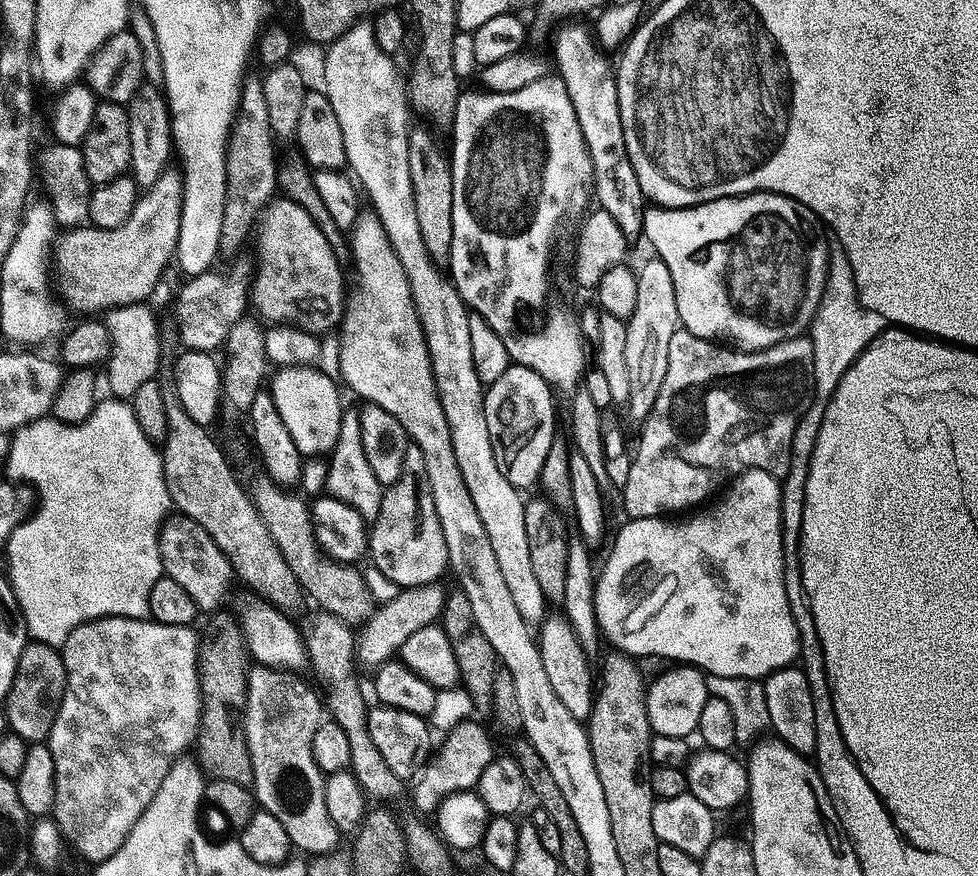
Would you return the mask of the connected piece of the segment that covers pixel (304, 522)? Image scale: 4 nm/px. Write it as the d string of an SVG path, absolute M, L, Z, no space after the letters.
M261 478L256 484L254 503L276 539L276 547L284 555L286 563L292 560L292 564L296 564L296 568L304 572L304 580L312 580L312 584L316 584L316 592L320 592L320 596L328 600L328 609L336 608L336 616L348 622L368 620L374 612L374 605L372 606L372 596L368 593L363 578L355 572L357 570L355 567L338 564L333 559L324 564L324 568L320 568L320 554L324 549L316 540L310 508L292 495L296 494L289 494L267 478Z

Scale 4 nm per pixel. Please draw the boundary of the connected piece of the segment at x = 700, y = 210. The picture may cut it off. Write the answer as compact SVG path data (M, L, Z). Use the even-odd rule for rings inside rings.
M753 192L751 196L730 196L727 200L715 200L709 204L699 204L697 208L665 210L653 207L644 216L643 235L656 247L655 255L666 262L670 278L674 278L674 290L678 302L678 314L683 327L703 340L735 342L744 350L768 350L773 347L772 339L776 331L781 331L780 316L788 312L798 312L800 300L805 295L800 288L800 244L804 244L804 224L800 224L800 212L796 212L796 199L779 192Z

